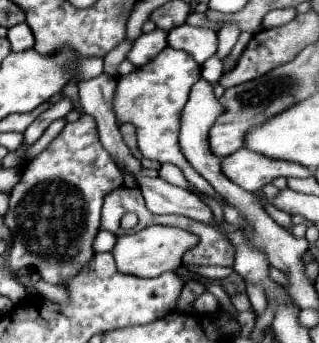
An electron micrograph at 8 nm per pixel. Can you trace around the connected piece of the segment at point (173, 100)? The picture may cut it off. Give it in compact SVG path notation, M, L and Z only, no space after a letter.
M165 47L143 69L137 69L135 73L119 79L113 103L115 103L115 113L117 113L119 125L121 123L133 123L137 127L139 151L145 159L155 159L159 163L177 165L185 173L185 177L191 185L195 185L201 193L217 199L221 198L221 195L189 165L189 161L181 155L181 147L177 143L179 115L187 103L187 97L189 97L193 83L199 77L201 77L201 69L193 61L191 55L177 51L177 49L171 49L171 47Z

